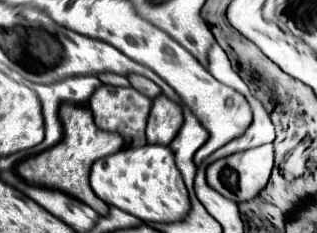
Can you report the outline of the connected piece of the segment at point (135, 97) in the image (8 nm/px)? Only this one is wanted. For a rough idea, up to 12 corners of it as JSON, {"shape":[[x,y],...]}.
{"shape":[[102,85],[88,101],[102,131],[146,145],[152,101],[134,87]]}

